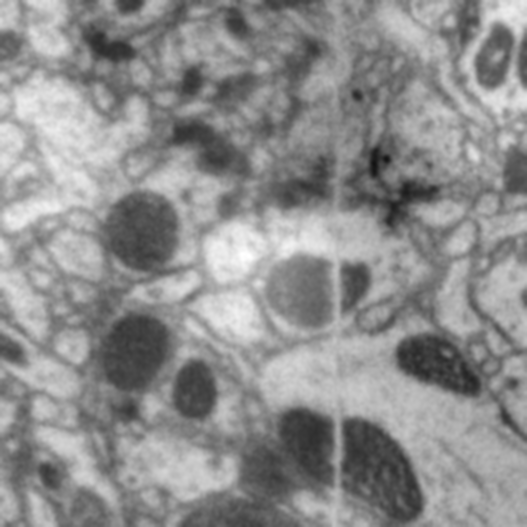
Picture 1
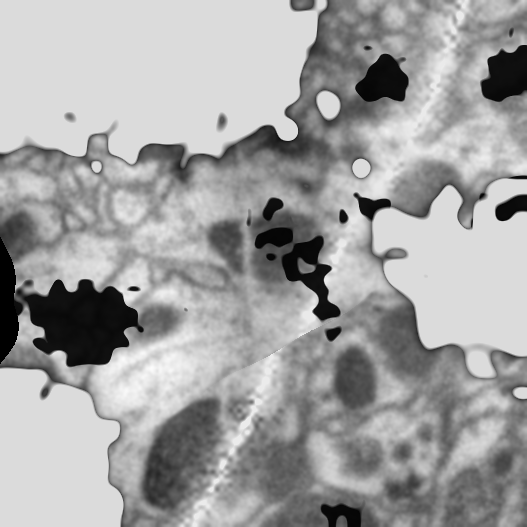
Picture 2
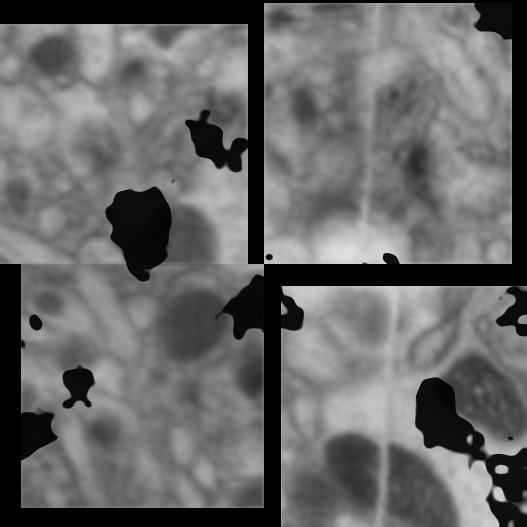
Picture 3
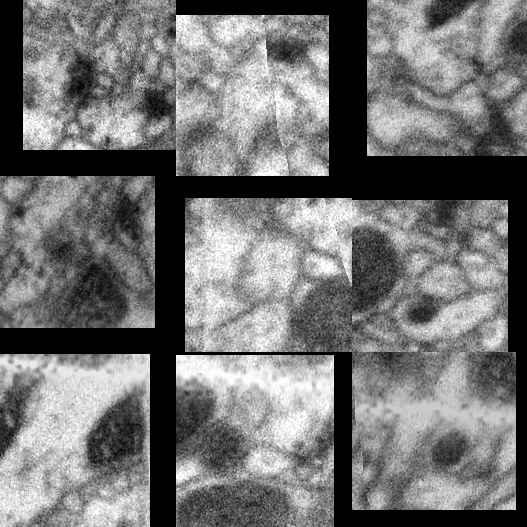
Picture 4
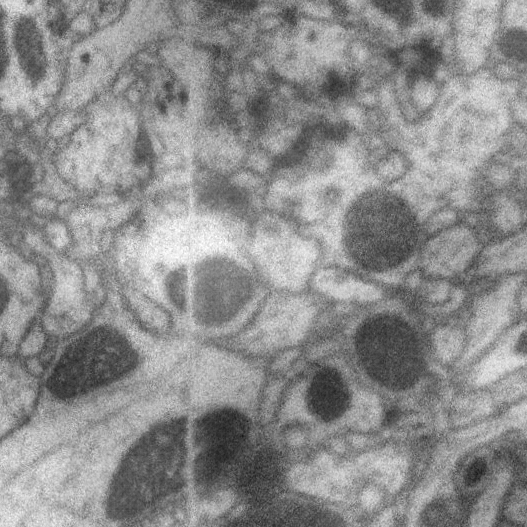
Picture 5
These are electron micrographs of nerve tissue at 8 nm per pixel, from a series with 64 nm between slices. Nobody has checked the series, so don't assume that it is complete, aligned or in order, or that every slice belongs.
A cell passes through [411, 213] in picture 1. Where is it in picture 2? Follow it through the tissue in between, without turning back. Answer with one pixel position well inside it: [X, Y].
[119, 171]

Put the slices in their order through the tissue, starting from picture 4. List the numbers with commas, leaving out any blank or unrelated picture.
4, 3, 5, 1, 2

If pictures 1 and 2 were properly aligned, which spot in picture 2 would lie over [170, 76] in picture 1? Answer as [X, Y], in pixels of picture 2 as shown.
[397, 22]

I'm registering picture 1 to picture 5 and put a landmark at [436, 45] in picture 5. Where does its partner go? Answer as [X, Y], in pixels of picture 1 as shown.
[90, 45]

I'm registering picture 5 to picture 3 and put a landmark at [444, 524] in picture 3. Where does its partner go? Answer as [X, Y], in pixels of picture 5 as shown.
[126, 493]

